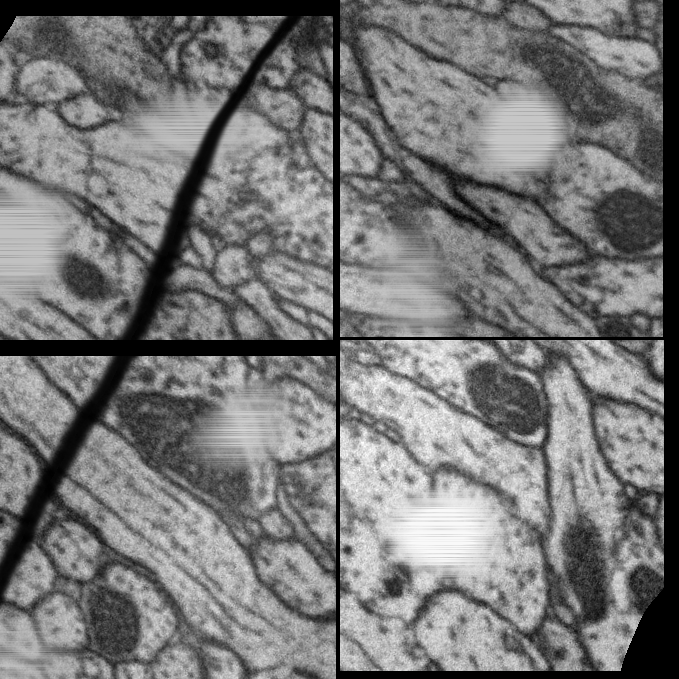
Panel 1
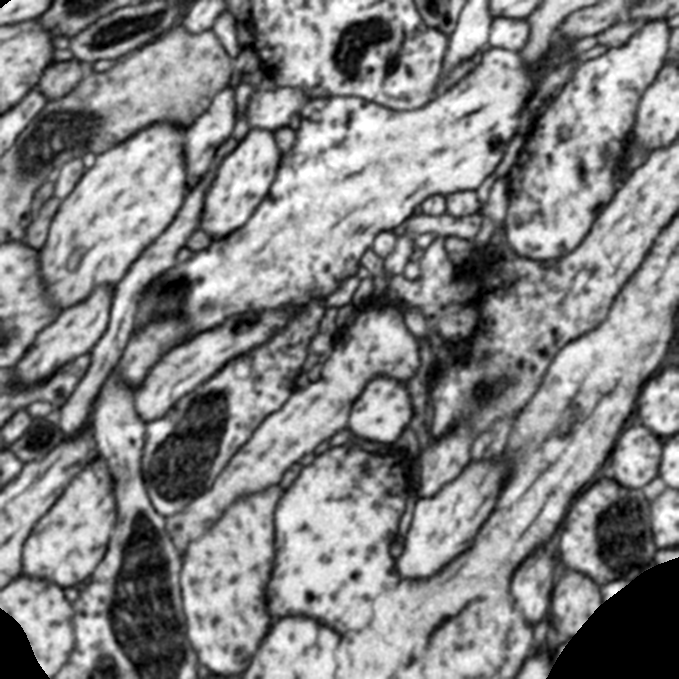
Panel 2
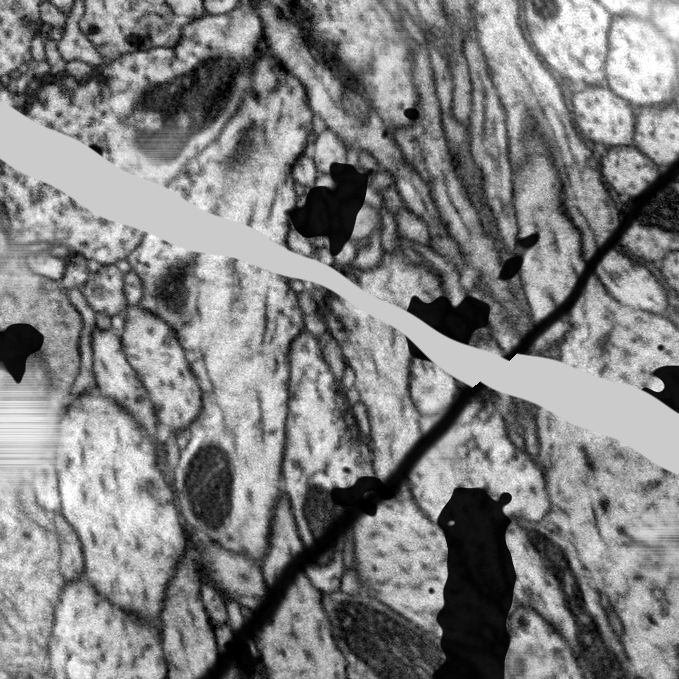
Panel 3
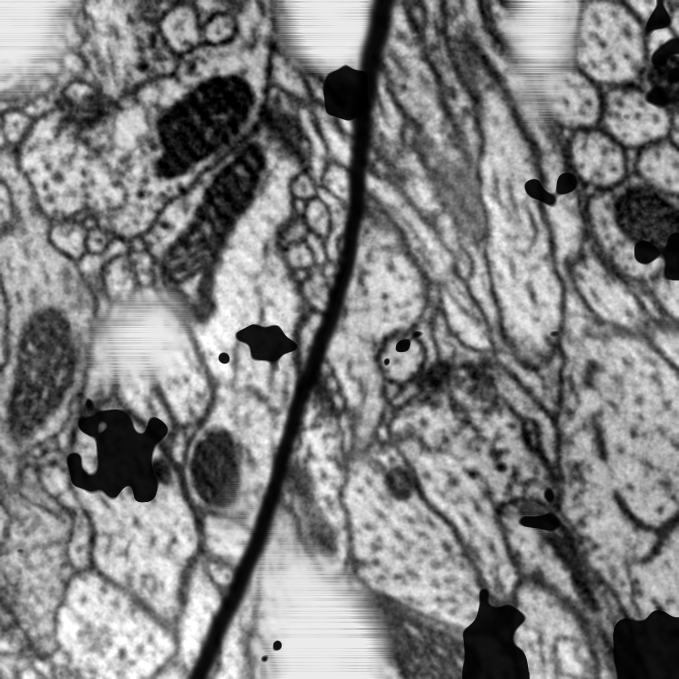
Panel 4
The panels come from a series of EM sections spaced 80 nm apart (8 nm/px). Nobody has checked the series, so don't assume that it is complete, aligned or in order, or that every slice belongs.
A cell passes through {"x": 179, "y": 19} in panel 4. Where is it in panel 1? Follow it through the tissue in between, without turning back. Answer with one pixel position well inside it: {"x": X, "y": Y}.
{"x": 50, "y": 79}

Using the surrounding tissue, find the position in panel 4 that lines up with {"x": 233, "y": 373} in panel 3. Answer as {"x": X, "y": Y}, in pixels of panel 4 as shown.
{"x": 242, "y": 356}

